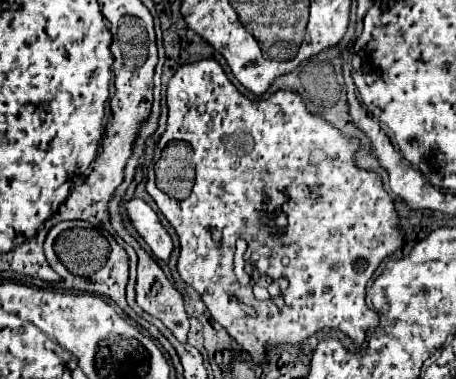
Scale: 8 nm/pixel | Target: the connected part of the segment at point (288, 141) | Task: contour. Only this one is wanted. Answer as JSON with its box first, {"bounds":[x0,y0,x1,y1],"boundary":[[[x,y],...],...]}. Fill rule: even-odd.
{"bounds":[146,59,403,363],"boundary":[[[201,59],[201,61],[197,61],[197,63],[191,63],[191,65],[183,65],[183,67],[179,67],[179,69],[177,69],[177,71],[175,71],[175,75],[173,75],[173,77],[171,77],[171,81],[169,81],[169,87],[167,87],[167,107],[168,107],[168,117],[167,117],[167,131],[165,131],[165,135],[163,135],[163,137],[161,137],[161,138],[160,138],[160,139],[159,139],[159,141],[158,141],[158,143],[157,143],[157,145],[156,145],[156,148],[155,148],[155,154],[154,154],[154,157],[153,157],[153,160],[152,160],[152,163],[151,163],[151,165],[150,165],[150,166],[149,166],[149,168],[148,168],[148,175],[147,175],[147,182],[146,182],[146,191],[147,191],[147,193],[148,193],[148,194],[149,194],[149,195],[150,195],[150,196],[151,196],[151,197],[153,197],[153,199],[155,199],[155,203],[157,203],[157,207],[159,207],[159,211],[161,211],[161,213],[163,213],[163,215],[165,215],[165,217],[167,217],[167,221],[169,221],[169,223],[171,223],[171,227],[173,227],[173,229],[175,229],[175,231],[177,231],[177,235],[179,235],[179,241],[181,241],[181,255],[179,255],[179,263],[177,263],[177,269],[179,269],[179,275],[181,275],[181,279],[183,279],[183,281],[185,281],[185,283],[187,283],[187,285],[191,285],[191,287],[193,287],[193,289],[195,289],[195,291],[197,291],[197,293],[199,293],[199,295],[201,295],[201,297],[203,297],[203,301],[205,301],[205,305],[207,305],[207,309],[209,309],[209,311],[211,311],[211,317],[213,317],[213,319],[215,319],[215,321],[217,321],[217,323],[219,323],[219,325],[223,325],[223,327],[225,327],[225,329],[227,329],[227,333],[229,333],[229,335],[231,335],[231,337],[233,337],[233,339],[235,339],[235,341],[237,341],[237,343],[239,343],[239,345],[241,345],[241,347],[243,347],[243,349],[247,349],[247,351],[249,351],[249,353],[251,353],[251,355],[253,355],[253,359],[255,359],[255,363],[261,363],[261,359],[263,359],[263,357],[265,357],[265,347],[267,347],[267,345],[275,345],[275,343],[303,343],[303,341],[305,341],[305,339],[307,339],[307,337],[311,337],[311,335],[313,335],[313,333],[317,333],[317,331],[321,331],[321,329],[327,329],[327,327],[331,327],[331,329],[341,329],[341,331],[345,331],[345,335],[349,335],[349,337],[351,337],[351,339],[353,339],[353,343],[357,343],[357,345],[361,345],[361,343],[363,343],[363,341],[365,341],[365,333],[367,333],[367,331],[369,331],[369,329],[375,329],[375,327],[377,327],[377,326],[378,326],[378,325],[379,325],[379,318],[380,318],[380,317],[379,317],[379,314],[378,314],[378,313],[377,313],[377,312],[375,312],[375,311],[371,311],[371,309],[369,309],[369,307],[367,307],[367,305],[365,305],[365,285],[367,285],[367,281],[369,281],[369,279],[371,279],[371,275],[373,275],[373,273],[375,273],[375,269],[377,269],[377,265],[379,265],[379,263],[381,263],[381,261],[383,261],[383,259],[385,259],[385,257],[389,257],[389,255],[391,255],[391,251],[397,251],[397,249],[399,249],[399,247],[401,247],[401,245],[403,245],[403,237],[401,237],[401,229],[399,229],[399,227],[397,227],[397,213],[395,213],[395,207],[393,207],[393,201],[391,201],[391,199],[389,199],[389,195],[387,195],[387,191],[385,191],[385,189],[383,189],[383,185],[381,185],[381,179],[379,179],[379,177],[377,177],[377,173],[371,173],[371,171],[361,171],[361,169],[357,169],[357,165],[355,165],[355,161],[353,161],[353,155],[355,155],[355,151],[357,151],[357,147],[359,147],[359,141],[357,141],[357,139],[345,139],[345,137],[343,137],[343,135],[341,135],[341,131],[339,131],[339,129],[335,129],[335,127],[331,127],[331,125],[329,125],[329,123],[327,123],[327,121],[323,121],[323,119],[321,119],[321,117],[317,117],[317,115],[311,115],[311,113],[307,113],[307,109],[305,109],[305,103],[303,103],[303,101],[301,101],[301,95],[299,95],[299,93],[293,93],[293,91],[279,91],[279,93],[275,93],[275,95],[271,95],[271,97],[269,97],[269,99],[265,99],[265,101],[249,101],[249,99],[247,99],[247,97],[245,97],[245,95],[241,95],[241,93],[239,93],[239,91],[237,91],[237,87],[235,87],[235,85],[233,85],[233,83],[231,83],[231,81],[229,81],[229,79],[227,79],[227,75],[225,75],[225,71],[223,71],[223,69],[221,69],[221,65],[219,65],[219,63],[217,63],[217,61],[215,61],[215,59]],[[177,141],[185,141],[185,143],[189,143],[189,147],[191,147],[191,155],[193,155],[193,163],[191,163],[191,159],[189,159],[189,147],[187,147],[187,145],[185,145],[185,143],[177,143]],[[170,143],[177,143],[177,145],[173,145],[173,147],[169,147],[169,149],[167,149],[167,151],[165,151],[165,153],[163,153],[163,157],[161,157],[161,159],[159,159],[159,158],[160,158],[160,155],[161,155],[161,152],[162,152],[162,150],[163,150],[163,149],[164,149],[164,148],[165,148],[165,147],[167,147],[167,146],[168,146],[168,145],[169,145],[169,144],[170,144]],[[311,143],[313,143],[313,145],[315,145],[315,147],[319,147],[319,149],[323,149],[323,151],[325,151],[325,153],[327,153],[327,161],[325,161],[325,163],[321,163],[321,167],[309,167],[309,165],[307,165],[307,159],[309,159],[309,153],[311,153]],[[239,237],[245,237],[245,241],[247,241],[247,243],[249,243],[249,255],[253,255],[253,253],[257,253],[257,259],[265,259],[265,261],[269,261],[269,263],[271,263],[271,267],[275,267],[275,269],[279,269],[279,273],[285,273],[285,277],[287,277],[287,281],[289,281],[289,285],[287,285],[287,289],[285,289],[285,291],[283,291],[283,293],[281,293],[281,301],[275,301],[275,299],[273,299],[273,297],[271,297],[271,299],[269,299],[269,301],[257,301],[257,299],[255,299],[255,297],[253,297],[253,291],[251,291],[251,287],[243,287],[243,285],[241,285],[241,283],[239,283],[239,281],[237,281],[237,277],[235,277],[235,275],[233,275],[233,253],[235,253],[235,241],[237,241],[237,239],[239,239]]]}

